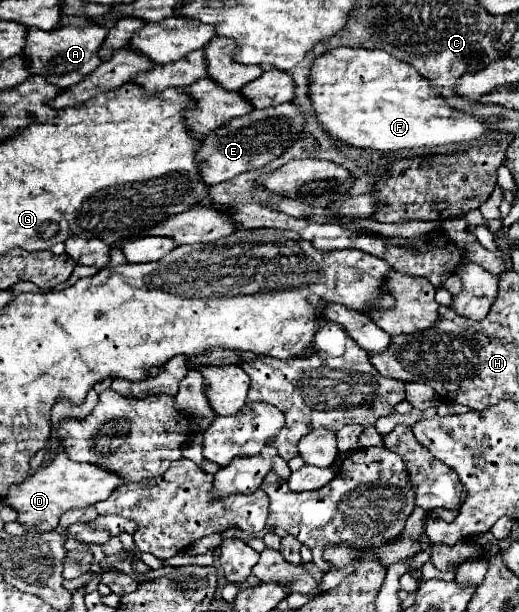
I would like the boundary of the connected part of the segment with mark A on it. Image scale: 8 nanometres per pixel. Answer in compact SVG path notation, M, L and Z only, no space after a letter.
M62 16L60 26L56 30L44 32L38 28L28 30L28 46L24 46L24 58L28 72L34 76L46 78L46 82L52 82L58 88L68 88L76 82L80 82L84 76L88 76L96 66L100 66L98 58L98 48L104 42L106 28L94 24L88 18L78 18L78 16Z

